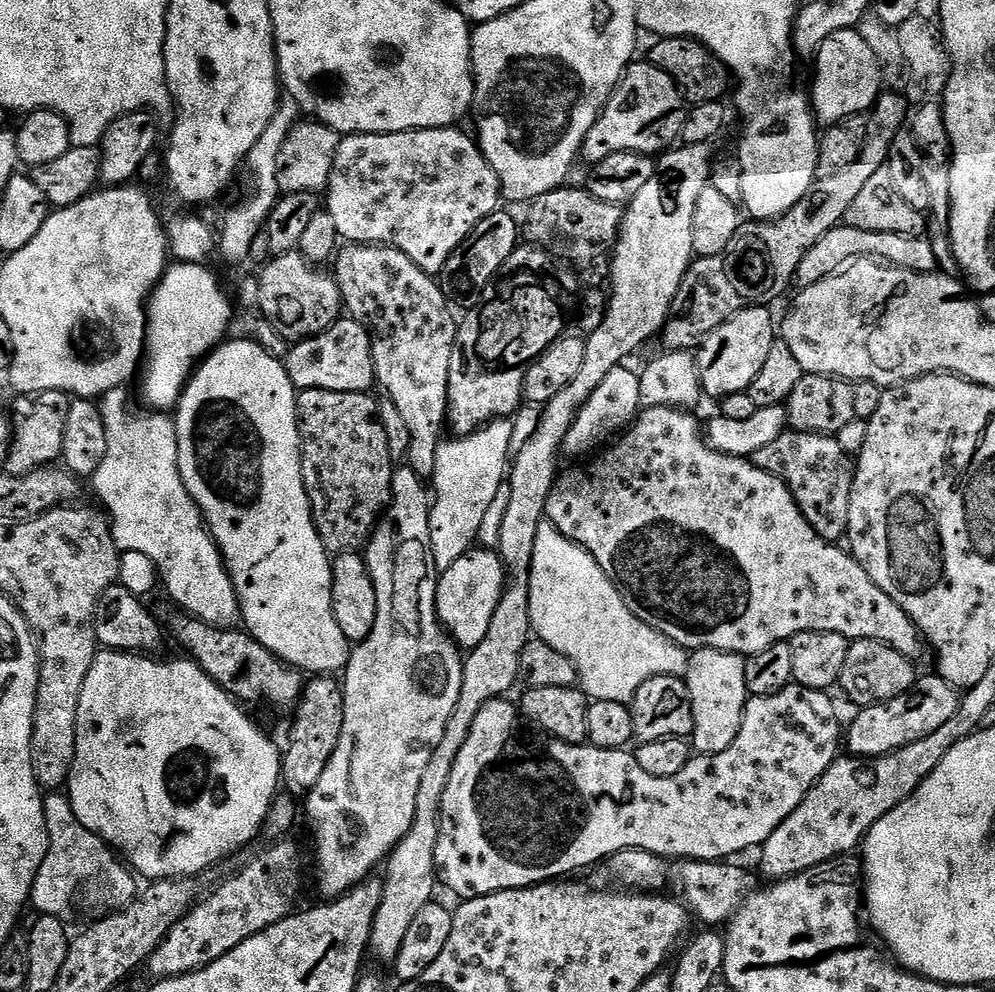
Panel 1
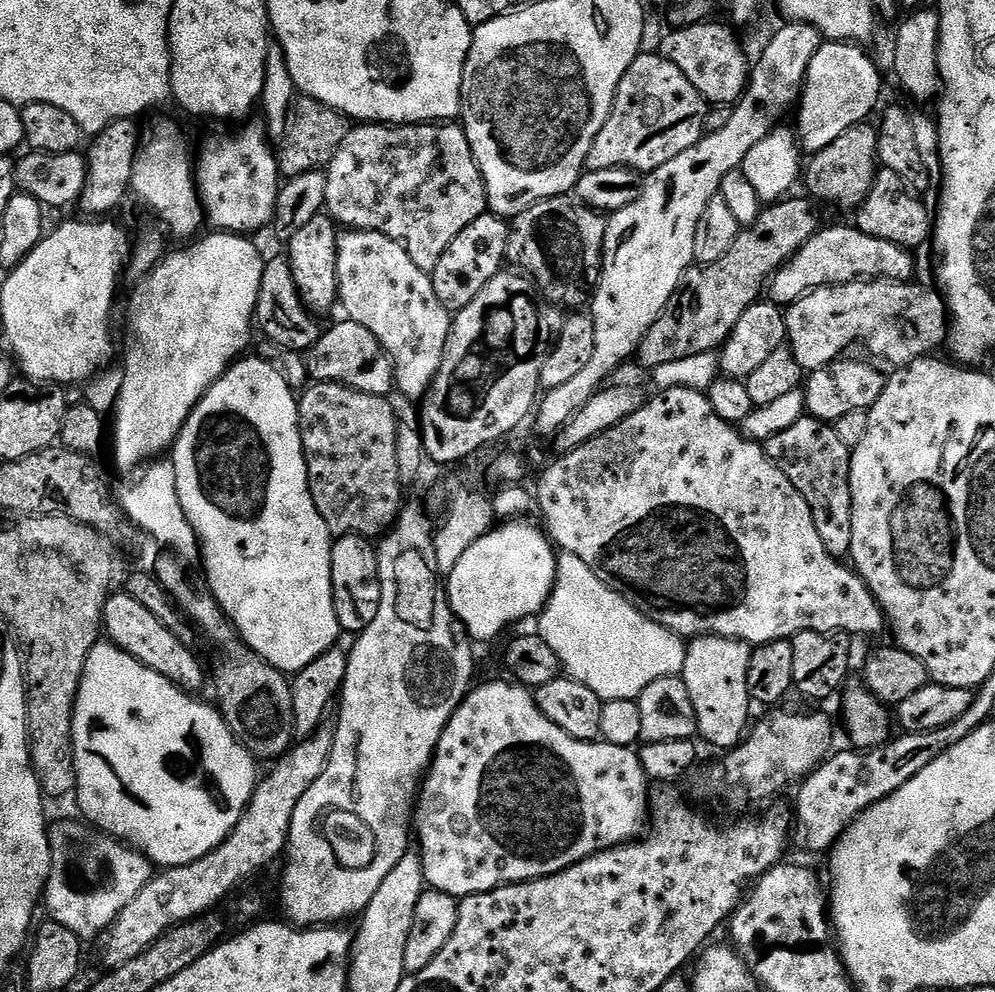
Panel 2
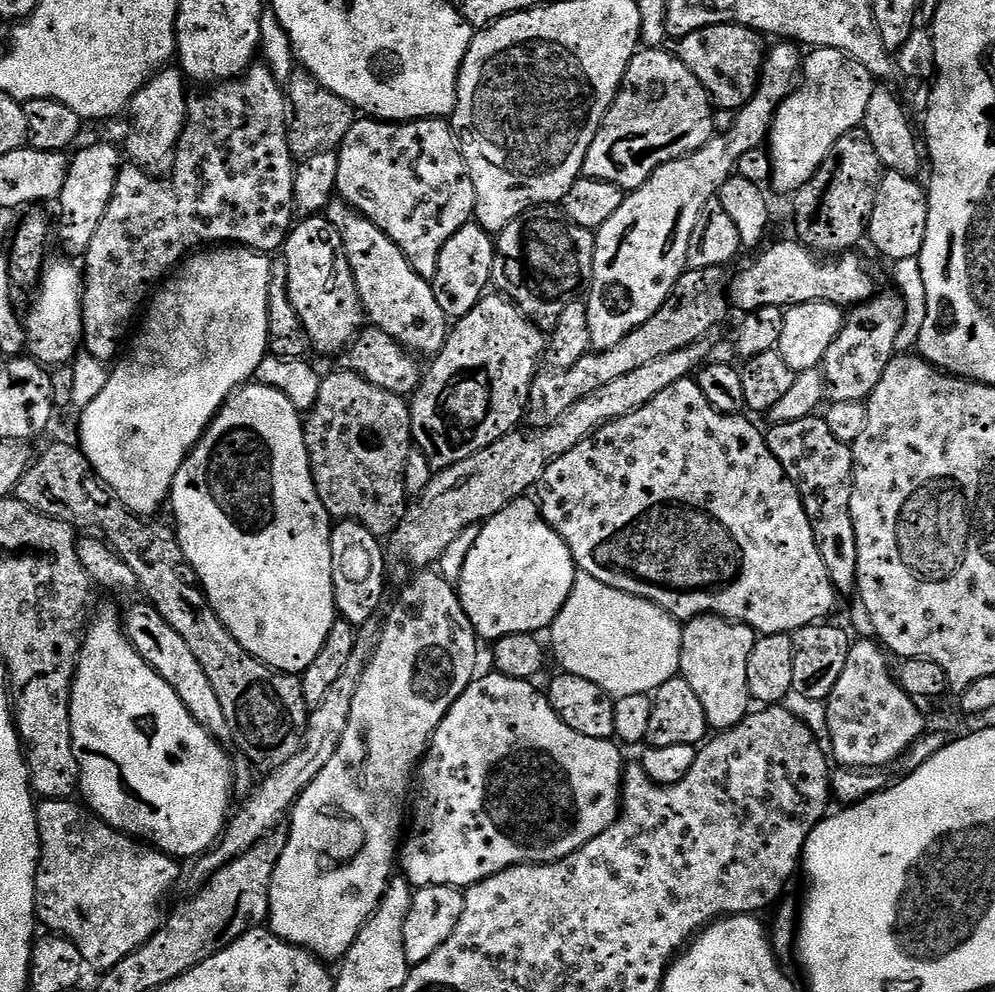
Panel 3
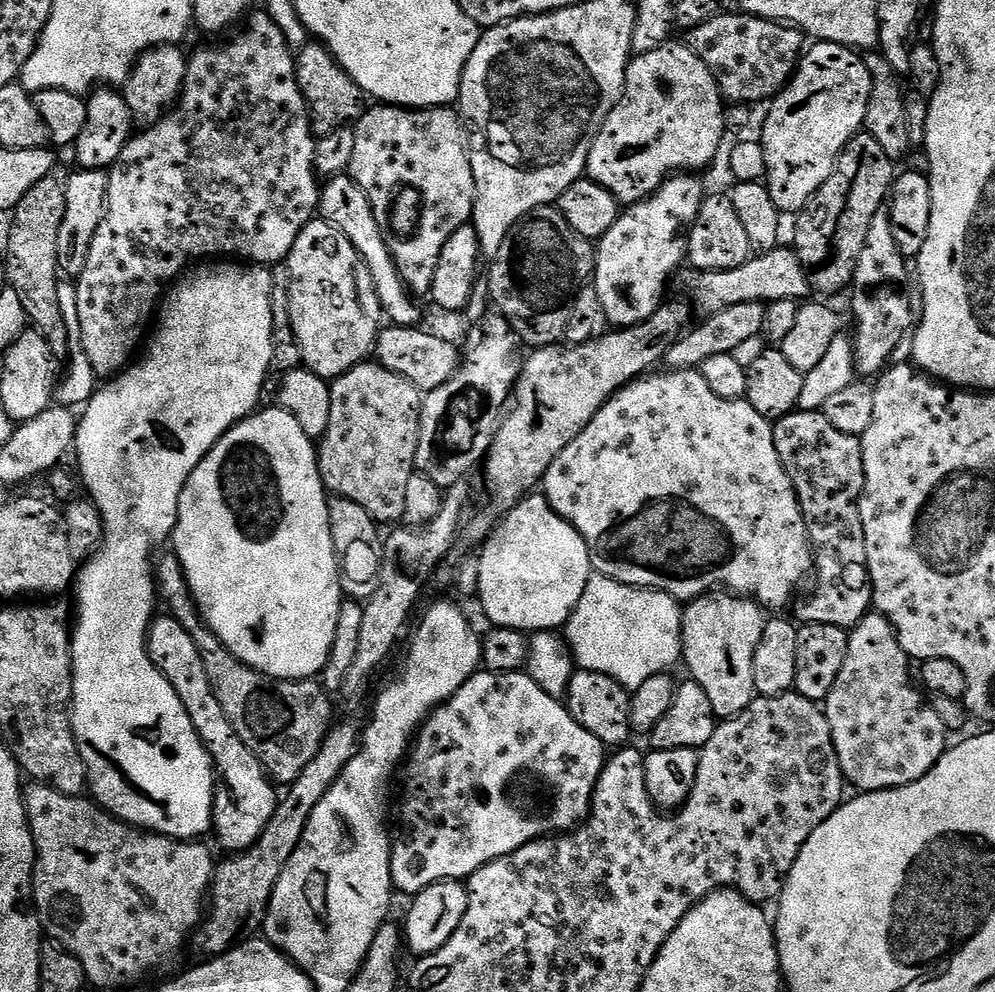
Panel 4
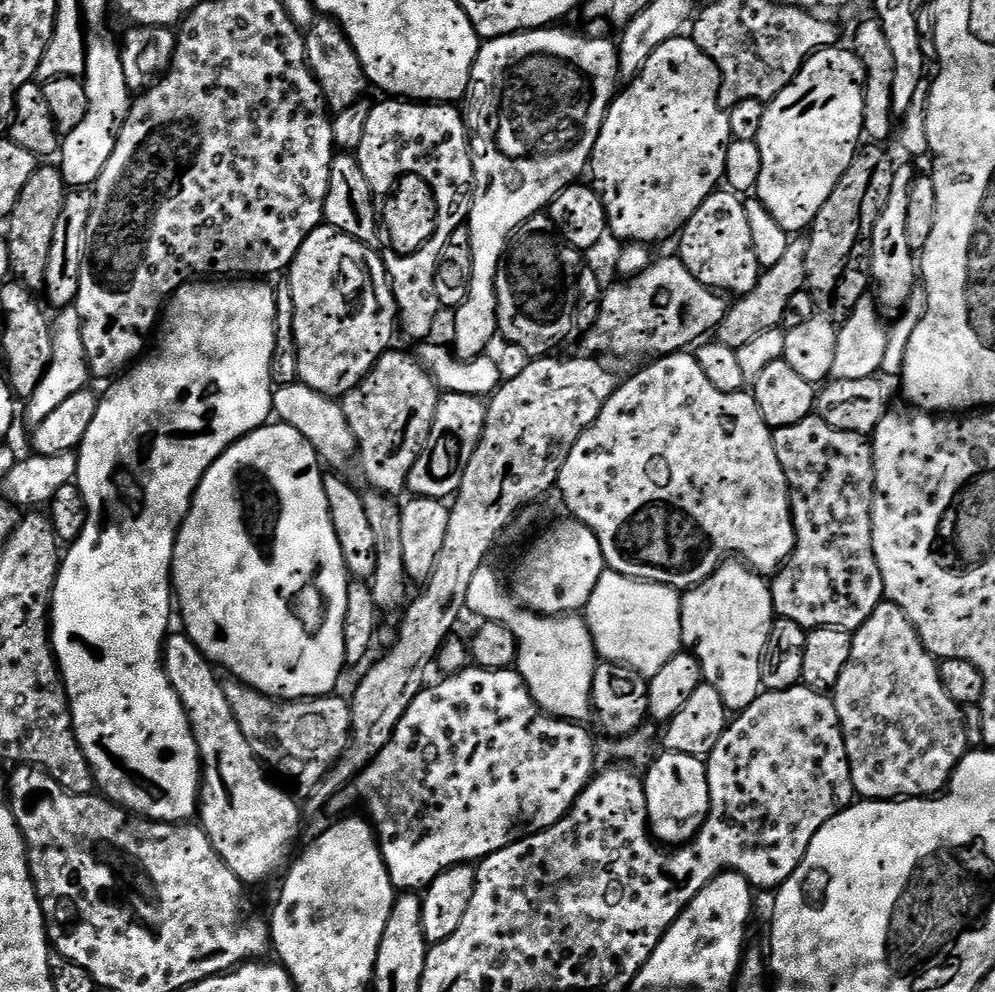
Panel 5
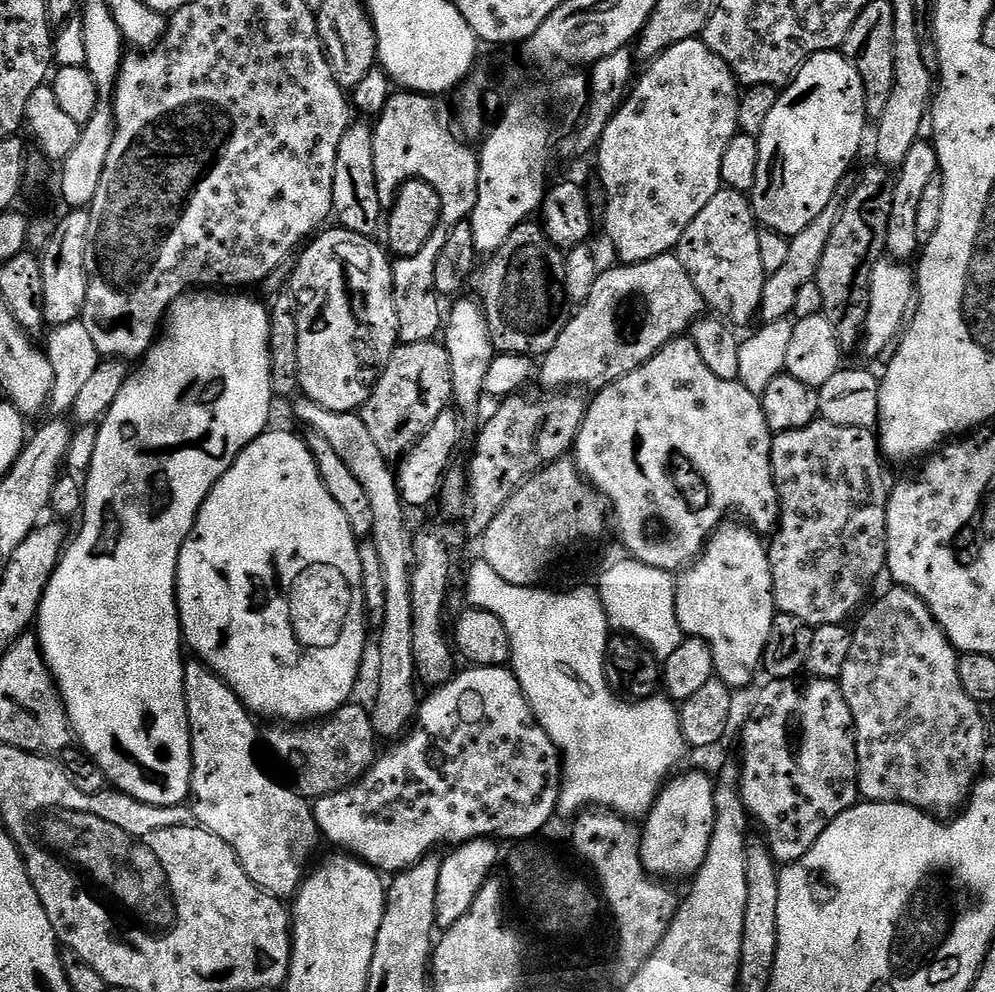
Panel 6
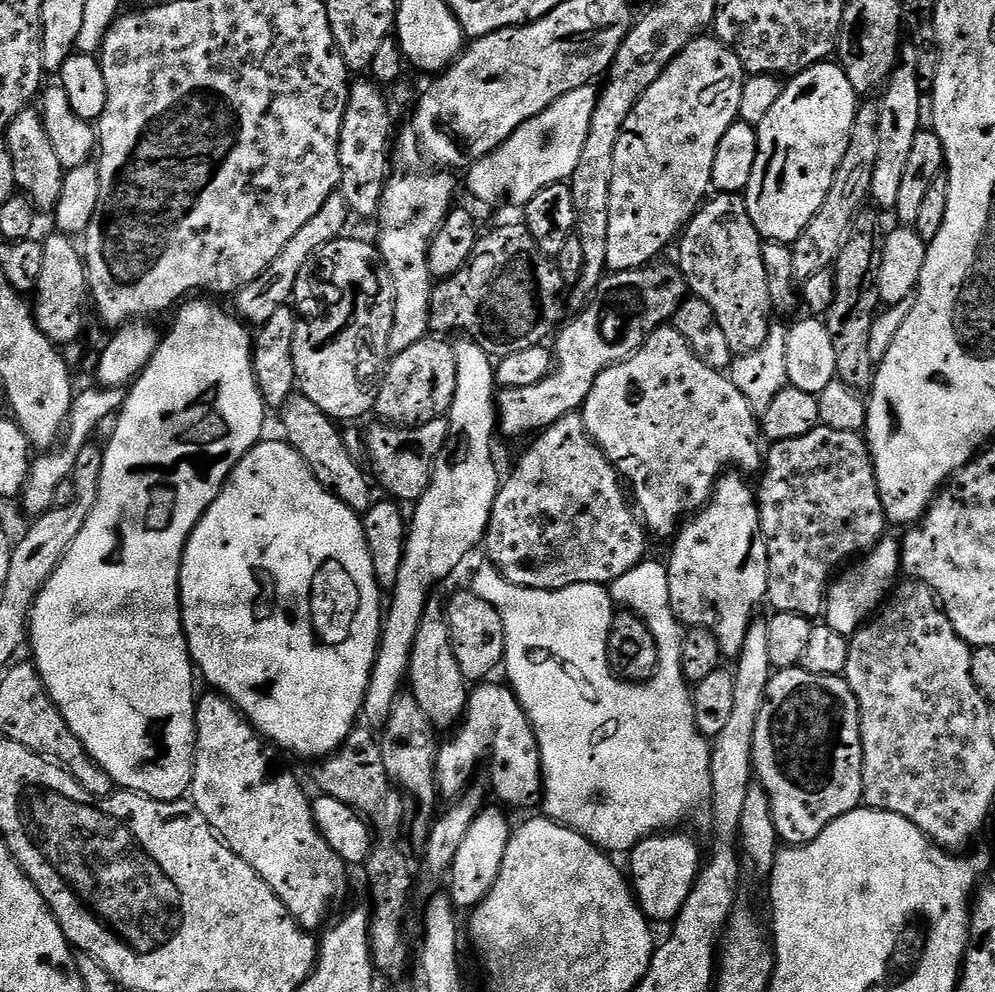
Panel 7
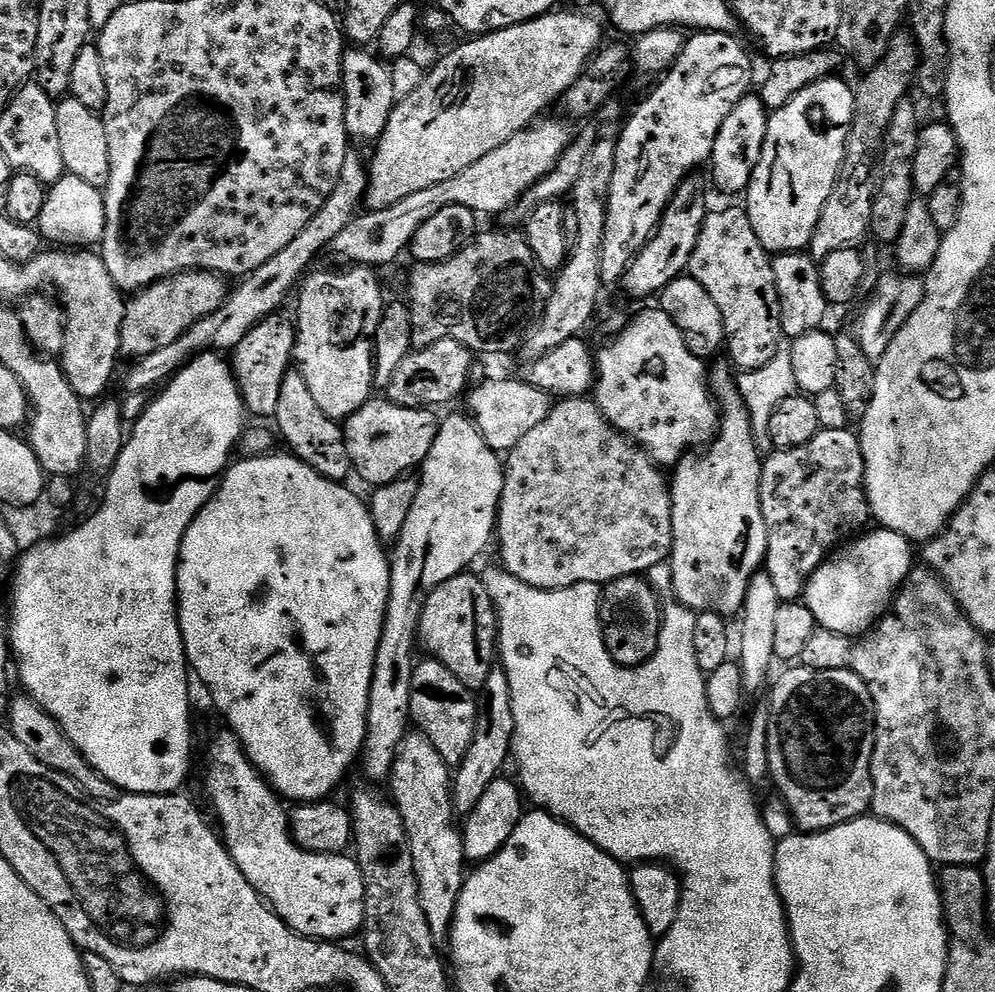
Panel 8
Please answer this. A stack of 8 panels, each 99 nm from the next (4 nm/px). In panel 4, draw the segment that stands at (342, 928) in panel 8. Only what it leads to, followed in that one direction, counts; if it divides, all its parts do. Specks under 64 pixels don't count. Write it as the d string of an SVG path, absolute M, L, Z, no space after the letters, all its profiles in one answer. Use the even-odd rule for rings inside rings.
M160 615L153 619L148 630L148 653L156 669L174 686L182 706L186 706L186 714L190 714L190 722L194 730L200 735L200 741L205 744L212 755L212 762L216 769L216 801L212 803L214 836L216 832L221 846L226 850L225 853L244 852L250 846L254 846L254 842L258 842L258 838L266 830L270 820L274 818L278 803L278 792L277 796L275 792L277 789L266 775L256 755L245 746L242 738L238 738L234 726L230 726L230 718L226 718L226 710L222 710L222 702L214 698L214 690L210 686L210 678L206 678L206 666L202 662L202 654L198 654L198 646L194 646L194 638L190 638L190 634L182 630L182 626L173 616Z

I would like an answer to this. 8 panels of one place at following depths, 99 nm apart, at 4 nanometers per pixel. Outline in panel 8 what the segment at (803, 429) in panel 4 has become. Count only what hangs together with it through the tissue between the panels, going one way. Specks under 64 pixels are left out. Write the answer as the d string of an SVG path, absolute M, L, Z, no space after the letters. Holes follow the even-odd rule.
M851 427L842 430L826 430L821 428L806 446L797 448L782 448L772 452L760 465L760 501L762 502L762 518L766 518L766 534L768 535L768 554L766 557L767 571L772 574L774 586L778 589L778 598L781 602L796 602L803 597L811 576L818 570L828 557L832 556L845 542L853 539L857 534L863 533L870 524L870 509L868 506L868 491L864 488L864 455L860 445L860 437Z

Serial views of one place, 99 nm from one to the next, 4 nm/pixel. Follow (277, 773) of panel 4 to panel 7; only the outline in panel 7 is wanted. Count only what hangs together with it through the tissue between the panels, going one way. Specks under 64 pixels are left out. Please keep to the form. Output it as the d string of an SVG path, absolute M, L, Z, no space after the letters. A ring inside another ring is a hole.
M363 726L353 728L339 750L331 756L323 757L315 765L317 768L312 772L312 780L316 783L317 793L330 798L338 798L338 802L353 808L359 816L363 816L368 821L374 833L374 847L366 861L368 888L372 891L368 941L372 947L372 963L375 971L385 972L388 976L400 976L408 964L408 940L404 937L404 915L408 912L408 899L412 896L412 868L408 865L407 854L400 849L400 819L404 816L403 810L400 809L401 797L386 774L386 762L382 762L382 750L377 733L375 731L372 733L373 729L368 728L363 728Z

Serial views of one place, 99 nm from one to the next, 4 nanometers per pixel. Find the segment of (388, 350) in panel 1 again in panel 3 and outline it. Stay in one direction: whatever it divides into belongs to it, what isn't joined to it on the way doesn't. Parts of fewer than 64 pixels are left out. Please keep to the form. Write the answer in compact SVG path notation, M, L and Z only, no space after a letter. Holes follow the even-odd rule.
M339 198L333 199L326 209L326 215L329 222L338 230L338 234L344 243L344 253L348 256L350 270L354 274L354 282L358 286L360 304L364 307L367 323L371 327L390 334L390 338L397 340L409 352L419 354L421 357L435 357L437 352L442 351L444 342L448 339L450 321L448 315L442 310L442 306L438 306L438 298L434 298L434 290L431 283L423 280L412 269L406 254L402 254L399 246L382 229L374 226L374 222L367 220L355 208L345 204L343 200Z

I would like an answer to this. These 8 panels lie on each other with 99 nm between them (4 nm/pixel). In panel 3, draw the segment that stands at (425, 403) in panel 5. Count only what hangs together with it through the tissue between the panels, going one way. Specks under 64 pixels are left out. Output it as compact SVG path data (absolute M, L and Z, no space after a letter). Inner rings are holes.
M332 372L321 379L318 402L307 413L303 425L314 486L328 515L337 521L358 522L375 536L391 537L410 507L410 497L404 485L406 462L414 451L409 401L390 390L382 390L382 386L374 386L374 382L366 382L366 378L353 372Z

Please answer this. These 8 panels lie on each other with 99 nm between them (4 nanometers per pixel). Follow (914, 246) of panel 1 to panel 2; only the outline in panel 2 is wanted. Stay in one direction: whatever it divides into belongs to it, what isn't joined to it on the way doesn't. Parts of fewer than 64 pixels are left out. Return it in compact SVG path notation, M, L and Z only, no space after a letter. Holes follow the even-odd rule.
M855 226L849 228L821 227L791 256L781 268L776 269L770 281L771 303L787 306L798 302L809 292L831 284L849 284L855 280L886 280L908 282L916 272L916 260L911 251L884 238L862 234Z

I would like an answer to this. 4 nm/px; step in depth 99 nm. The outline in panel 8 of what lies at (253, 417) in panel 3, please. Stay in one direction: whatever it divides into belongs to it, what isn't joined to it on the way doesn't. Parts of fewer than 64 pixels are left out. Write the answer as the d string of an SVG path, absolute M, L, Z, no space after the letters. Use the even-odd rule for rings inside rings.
M285 454L285 456L276 455L250 456L240 458L240 461L237 459L229 467L228 471L224 473L220 481L220 487L216 489L216 493L212 496L212 501L194 518L194 522L184 535L184 541L180 547L180 563L176 565L176 598L180 613L180 629L184 639L184 652L188 656L191 671L194 673L195 679L197 676L208 687L208 692L212 695L212 700L216 703L217 710L224 715L224 720L228 723L225 725L238 737L240 745L244 748L244 753L252 759L252 764L264 775L264 779L276 789L277 793L285 801L320 802L325 798L331 797L328 795L343 782L344 775L352 768L352 763L355 760L357 763L364 751L364 739L368 737L368 703L370 702L370 686L372 685L372 675L374 674L374 660L378 654L378 644L382 638L382 626L387 616L388 600L391 598L392 566L389 553L387 551L384 553L384 548L386 548L385 541L380 539L374 518L363 499L360 501L350 489L344 488L348 486L343 483L327 480L325 476L318 474L310 466L306 466L306 462L302 462L298 457L291 454Z

